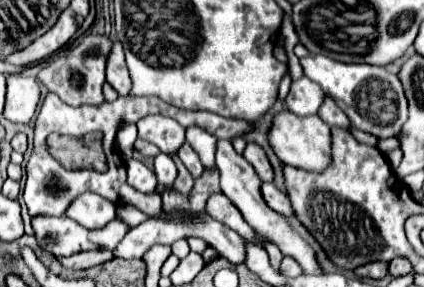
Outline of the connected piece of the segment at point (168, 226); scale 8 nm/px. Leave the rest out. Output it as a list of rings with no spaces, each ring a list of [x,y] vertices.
[[[169,211],[167,213],[167,219],[159,219],[159,217],[153,217],[153,219],[147,219],[143,223],[139,223],[137,227],[130,229],[128,233],[123,237],[123,241],[113,249],[113,255],[115,257],[123,257],[123,259],[141,259],[143,253],[151,247],[151,245],[173,245],[175,241],[179,239],[189,239],[189,237],[197,237],[197,239],[203,239],[207,241],[221,257],[225,257],[227,261],[239,265],[243,263],[243,239],[239,233],[235,233],[233,229],[225,227],[223,223],[215,221],[207,211],[201,211],[201,213],[191,213],[191,211]]]

